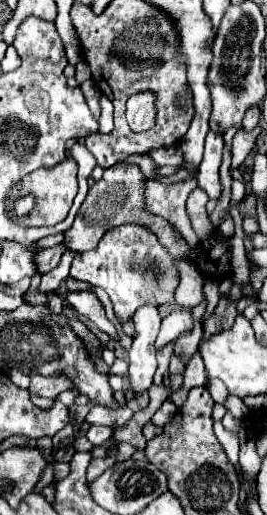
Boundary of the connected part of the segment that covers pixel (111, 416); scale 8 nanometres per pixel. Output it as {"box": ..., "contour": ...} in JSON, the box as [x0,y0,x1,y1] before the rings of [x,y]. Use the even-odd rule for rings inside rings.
{"box":[87,405,134,431],"contour":[[[126,405],[119,406],[117,409],[96,406],[92,408],[92,414],[87,415],[87,421],[90,424],[102,424],[115,431],[125,425],[133,415],[134,412]]]}

